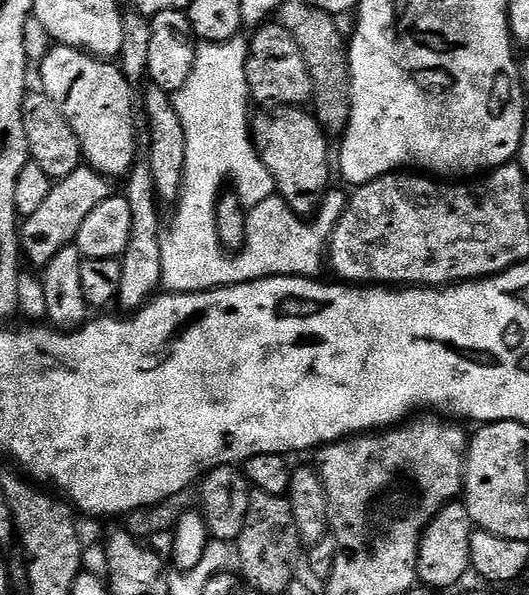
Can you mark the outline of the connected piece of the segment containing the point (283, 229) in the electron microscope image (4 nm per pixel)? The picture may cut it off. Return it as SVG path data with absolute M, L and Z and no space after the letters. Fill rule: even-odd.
M244 36L231 40L200 42L196 46L194 67L188 83L173 95L175 110L185 130L186 159L183 190L174 206L171 230L166 230L161 247L162 288L169 293L205 293L208 289L225 289L228 285L243 285L267 277L315 277L326 262L331 233L347 207L348 192L338 187L329 189L319 205L312 222L305 220L276 195L275 180L259 157L251 135L251 100L248 91L247 57L250 44ZM231 181L234 196L245 207L256 205L248 212L246 243L236 255L223 248L217 235L215 214L219 208L223 188Z

